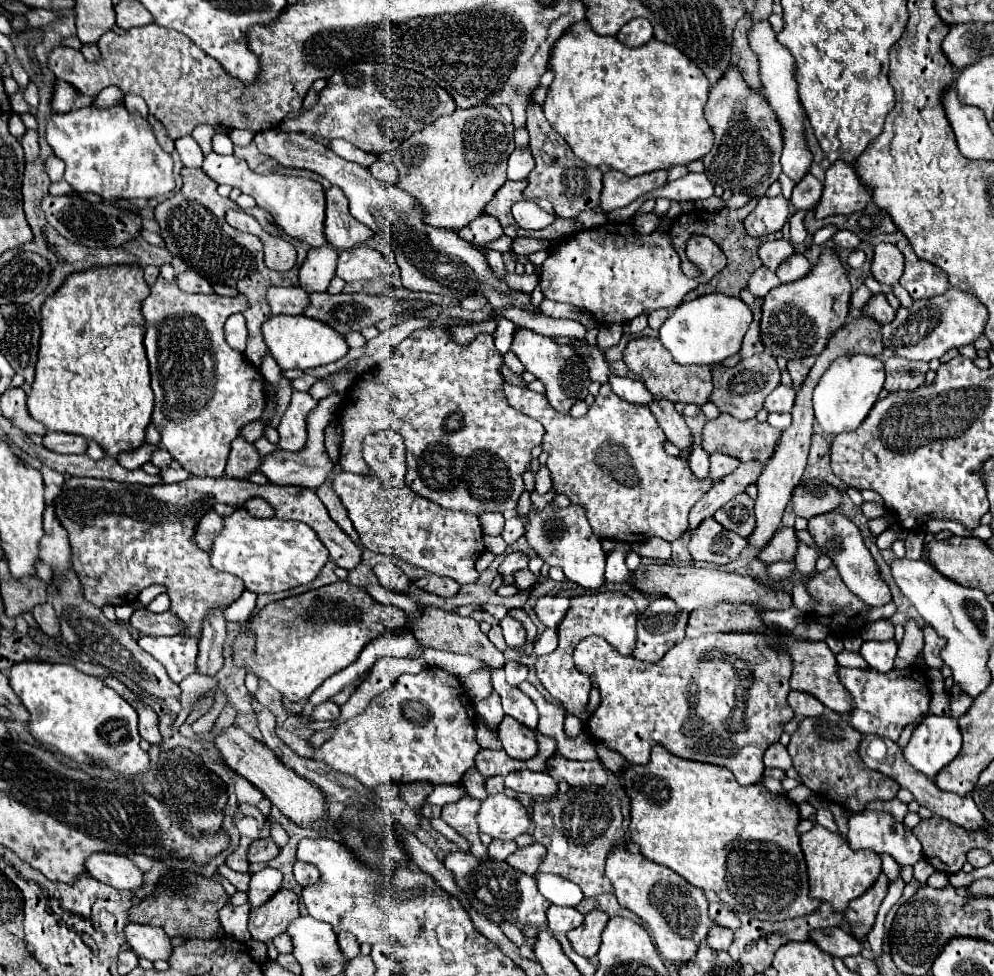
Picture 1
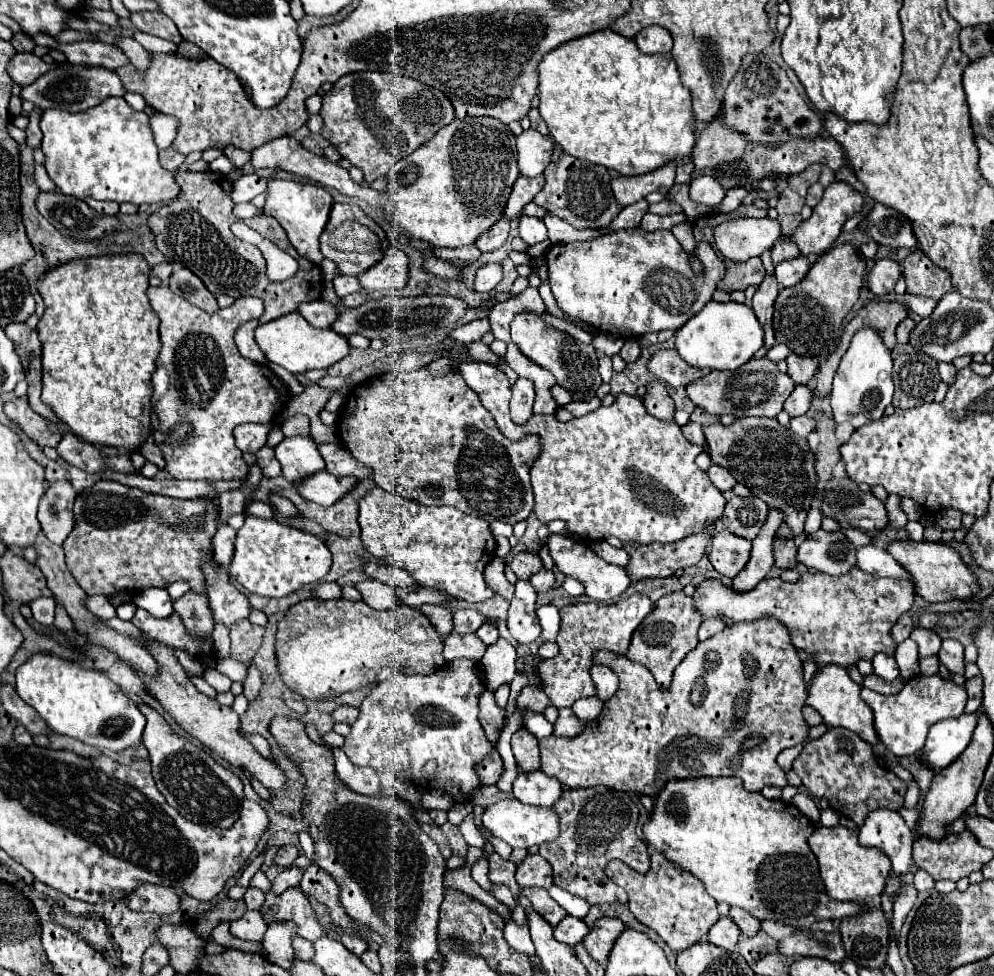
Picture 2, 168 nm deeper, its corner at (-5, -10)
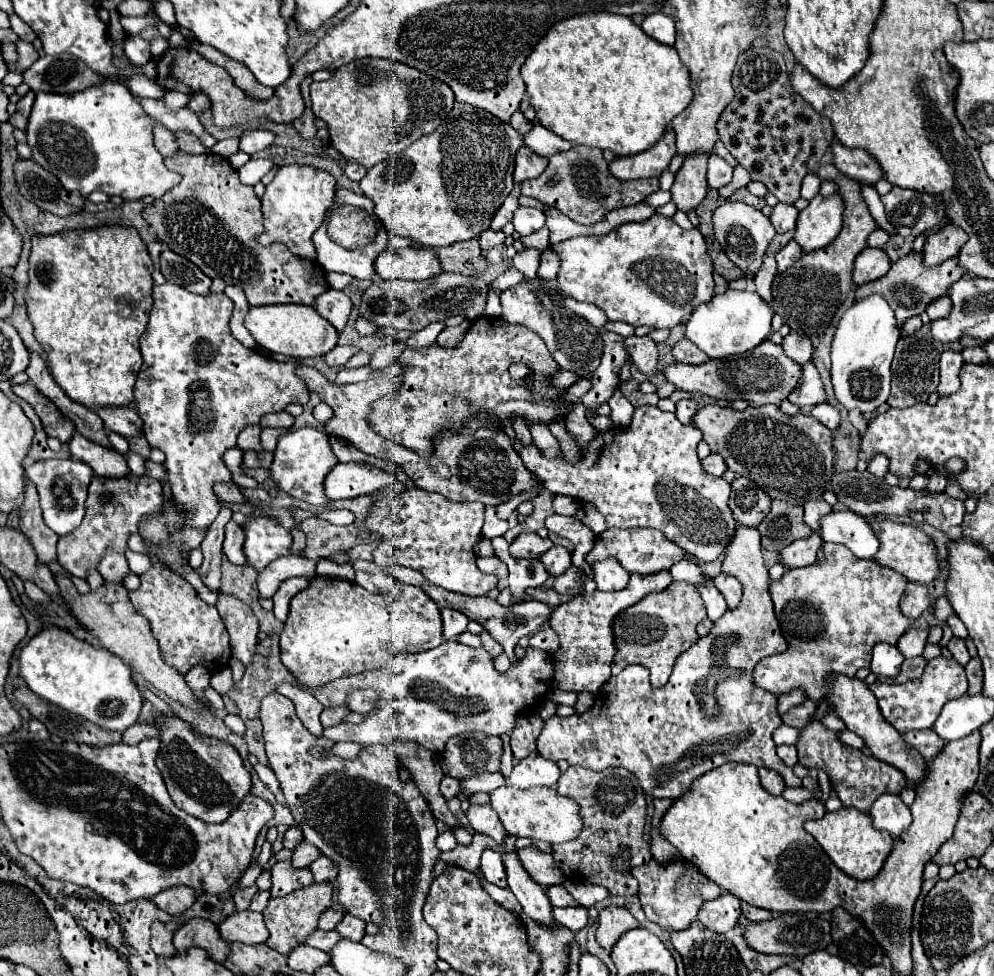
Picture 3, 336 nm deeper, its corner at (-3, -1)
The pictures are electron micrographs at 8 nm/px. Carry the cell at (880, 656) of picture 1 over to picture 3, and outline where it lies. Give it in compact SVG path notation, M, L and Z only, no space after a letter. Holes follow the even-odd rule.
M875 644L873 648L873 662L871 662L871 672L877 676L891 676L895 678L901 670L903 664L903 654L897 650L897 646L889 644Z

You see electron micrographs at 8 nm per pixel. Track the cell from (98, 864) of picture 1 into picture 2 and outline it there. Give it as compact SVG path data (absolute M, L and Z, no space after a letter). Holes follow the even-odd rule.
M139 885L135 893L127 893L127 905L133 911L157 911L169 915L179 907L179 897L171 887Z

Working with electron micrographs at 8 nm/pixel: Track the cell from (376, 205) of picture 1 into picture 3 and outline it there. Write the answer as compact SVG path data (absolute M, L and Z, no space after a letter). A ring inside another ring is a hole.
M263 128L245 130L245 132L239 136L239 150L245 152L245 154L253 154L253 152L265 150L267 146L273 144L273 138L275 138L273 132L263 130Z

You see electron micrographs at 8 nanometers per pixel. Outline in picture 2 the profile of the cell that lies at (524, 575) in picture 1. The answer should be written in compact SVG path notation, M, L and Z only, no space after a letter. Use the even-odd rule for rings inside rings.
M541 569L541 571L535 573L529 581L531 581L531 585L535 587L537 593L545 593L545 591L549 591L549 589L553 587L553 583L555 583L555 575L553 575L553 571L545 571L545 569Z

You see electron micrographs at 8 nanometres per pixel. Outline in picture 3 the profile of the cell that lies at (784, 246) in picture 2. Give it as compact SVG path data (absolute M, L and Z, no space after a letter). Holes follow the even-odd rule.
M779 202L779 204L773 208L769 220L771 220L771 224L773 224L773 228L775 228L777 232L785 232L785 230L793 230L793 228L795 228L797 214L799 214L799 210L797 210L795 206L791 206L791 204L781 204L781 202Z

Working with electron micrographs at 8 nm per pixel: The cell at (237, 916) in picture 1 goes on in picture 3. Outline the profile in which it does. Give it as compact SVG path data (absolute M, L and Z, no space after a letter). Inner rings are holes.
M235 912L219 926L221 938L227 942L243 942L243 944L261 944L269 938L267 926L259 912Z

